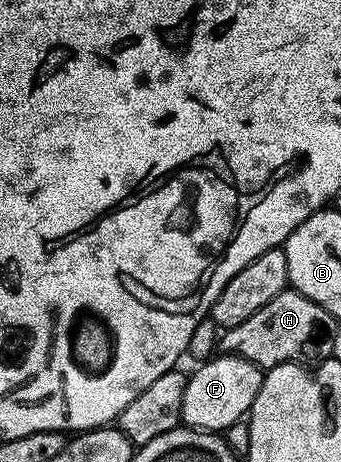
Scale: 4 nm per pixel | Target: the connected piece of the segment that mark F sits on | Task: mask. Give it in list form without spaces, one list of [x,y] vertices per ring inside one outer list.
[[[223,352],[199,363],[193,370],[196,371],[188,374],[186,392],[182,396],[180,420],[191,429],[209,432],[226,431],[230,424],[241,421],[247,415],[258,396],[258,388],[262,388],[265,375],[265,371],[250,360]]]

